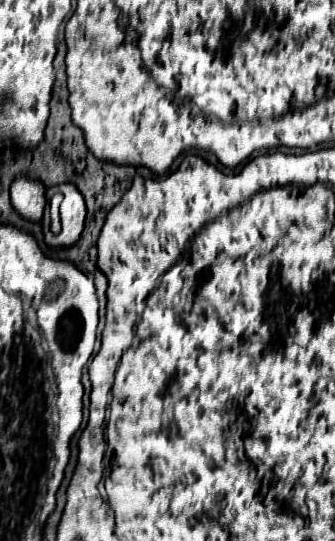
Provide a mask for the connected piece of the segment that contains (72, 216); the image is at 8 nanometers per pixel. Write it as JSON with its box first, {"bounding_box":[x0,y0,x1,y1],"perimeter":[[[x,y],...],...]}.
{"bounding_box":[41,182,86,248],"perimeter":[[[64,182],[64,184],[56,184],[56,186],[48,188],[48,196],[52,196],[54,192],[62,192],[64,194],[64,202],[60,206],[62,230],[60,230],[60,234],[54,234],[50,230],[50,216],[48,209],[46,209],[41,221],[44,240],[52,248],[72,246],[72,244],[78,242],[78,238],[82,234],[82,228],[84,228],[86,202],[84,202],[84,196],[80,194],[80,190],[72,182]]]}

